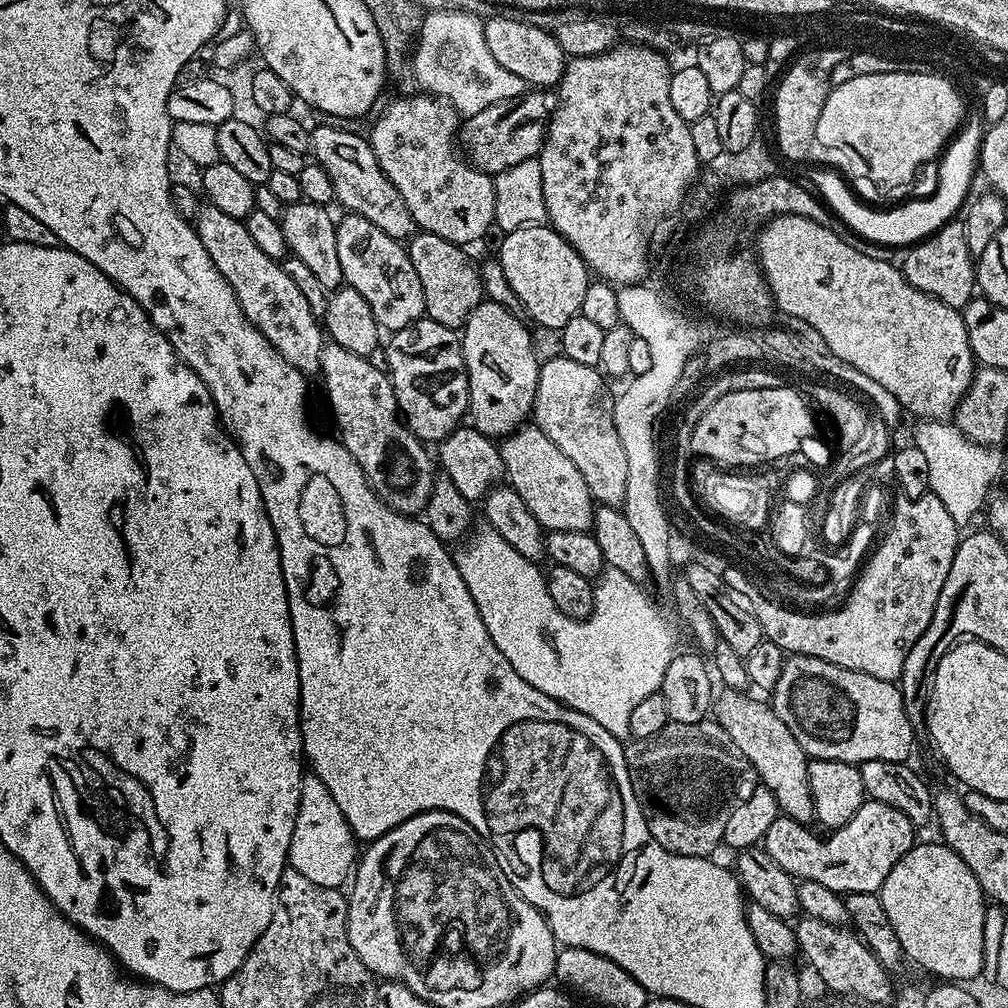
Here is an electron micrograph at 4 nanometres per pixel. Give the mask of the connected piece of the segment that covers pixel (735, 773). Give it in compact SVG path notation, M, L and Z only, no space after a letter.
M712 718L698 722L670 722L650 738L632 740L625 747L624 757L632 789L640 803L650 834L654 834L658 846L662 846L667 852L683 856L708 858L713 855L712 851L716 847L724 844L726 821L734 806L745 795L746 789L758 780L754 766L750 766L746 754L742 754L742 750L738 750L738 746L730 742L730 734L726 734L720 723Z

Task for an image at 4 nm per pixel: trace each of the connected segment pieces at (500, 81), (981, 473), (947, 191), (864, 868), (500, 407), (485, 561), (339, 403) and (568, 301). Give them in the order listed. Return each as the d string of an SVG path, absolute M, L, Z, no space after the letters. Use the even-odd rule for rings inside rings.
M440 8L425 15L411 53L411 64L419 87L429 96L448 101L464 118L478 114L478 110L486 110L486 106L494 106L503 100L515 100L526 92L524 80L518 78L518 74L510 74L510 70L506 70L506 66L501 66L494 54L490 54L486 46L484 20L472 12L459 12L456 8Z
M920 420L917 425L914 443L922 450L930 469L928 491L941 500L956 524L967 525L967 520L974 519L976 511L985 507L994 488L992 483L1000 476L1000 456L996 453L999 451L986 444L974 443L948 420Z
M981 113L972 115L969 122L949 141L939 159L939 178L935 192L927 198L912 198L889 208L877 208L860 200L847 179L835 169L814 166L808 174L809 185L816 189L817 195L828 205L840 220L846 222L851 230L863 239L883 246L909 247L921 242L949 223L965 205L968 190L976 172L978 156L982 154L986 122Z
M865 799L864 805L846 822L846 826L829 831L823 839L813 834L811 827L799 824L786 815L776 817L762 841L765 852L797 881L822 882L830 890L841 894L853 892L879 893L886 874L914 846L914 825L902 810L886 806L877 800Z
M485 299L470 314L462 329L464 361L468 371L470 420L472 416L471 423L474 427L489 438L503 438L515 432L534 412L541 361L538 359L536 346L532 343L529 325L524 325L520 319L517 313L506 310L506 306Z
M487 526L478 528L463 541L464 549L460 553L457 551L454 559L458 574L462 574L462 582L466 582L470 590L474 606L478 606L478 614L482 614L482 622L486 622L490 638L494 638L494 646L506 654L506 662L510 662L510 666L514 666L518 675L526 678L534 690L542 690L542 694L567 708L586 714L586 718L594 718L598 726L606 726L610 734L622 742L627 741L634 706L660 690L666 666L670 666L673 656L677 655L676 636L672 633L673 621L664 617L663 610L640 589L643 587L637 581L622 574L622 570L610 567L605 567L595 581L592 613L584 620L566 618L566 614L562 614L562 610L558 610L550 599L542 568L540 572L541 565L535 560L522 558L522 554L518 554L510 542L503 540L498 530Z
M328 342L322 350L319 373L324 376L324 392L336 415L338 439L358 462L362 474L366 474L368 484L395 512L404 516L423 513L438 472L433 457L431 460L424 449L425 441L419 440L404 423L387 372L370 366L367 356L350 354L350 350Z
M533 226L507 233L498 259L502 270L506 270L506 282L518 294L533 325L559 330L570 318L580 315L582 298L590 283L590 269L552 227Z

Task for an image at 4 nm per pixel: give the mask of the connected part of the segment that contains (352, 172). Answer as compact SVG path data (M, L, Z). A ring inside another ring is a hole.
M347 127L315 128L310 132L310 152L315 163L330 174L330 182L334 182L335 203L341 204L344 210L354 215L360 215L372 222L390 238L407 242L416 235L418 229L414 218L402 202L402 194L394 190L390 178L378 166L378 158L374 154L371 143L364 140L356 132L347 132Z

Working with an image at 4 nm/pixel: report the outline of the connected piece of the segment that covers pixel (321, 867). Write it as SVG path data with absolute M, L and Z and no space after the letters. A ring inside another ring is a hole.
M305 774L300 779L298 818L294 818L287 867L298 870L298 874L310 878L310 882L318 886L343 889L349 883L358 860L356 847L358 841L352 835L342 810L338 810L338 802L334 802L330 790L326 790L326 782L317 776Z

